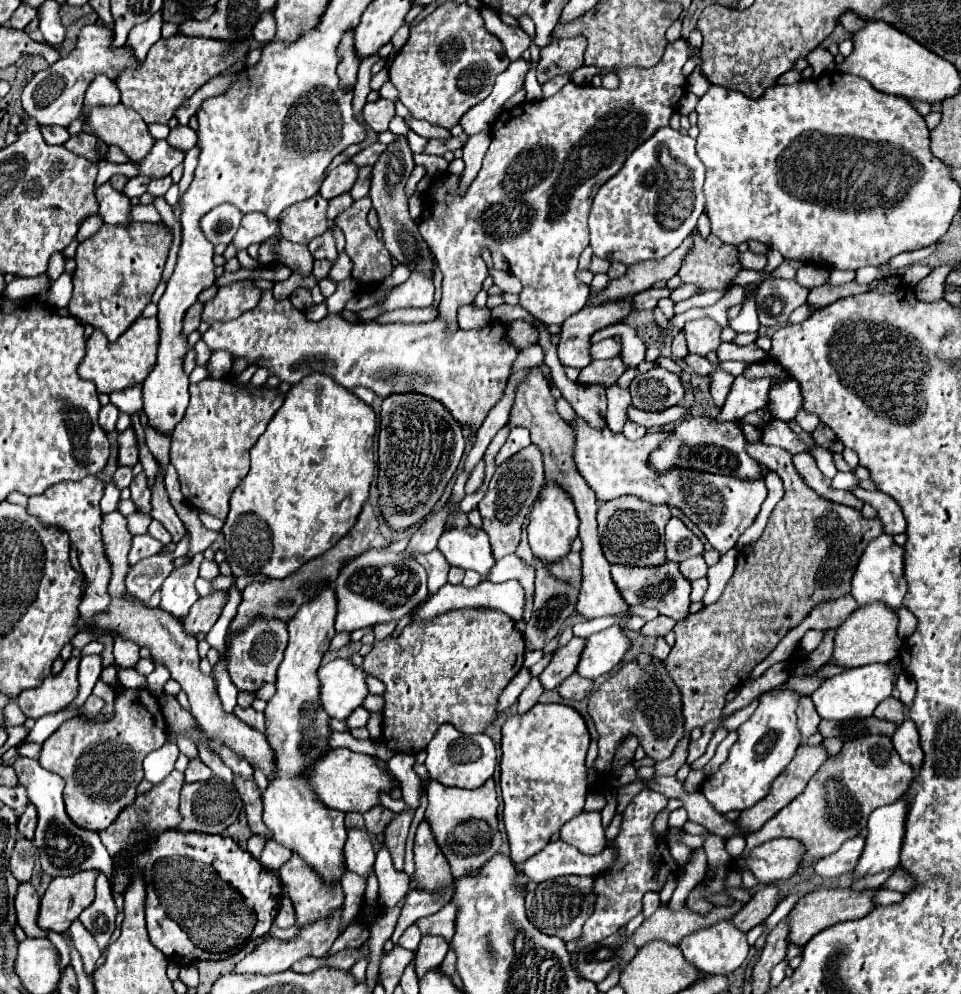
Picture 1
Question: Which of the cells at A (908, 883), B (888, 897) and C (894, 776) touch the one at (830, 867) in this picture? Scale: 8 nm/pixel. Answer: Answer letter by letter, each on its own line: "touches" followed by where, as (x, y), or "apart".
A: apart
B: apart
C: touches (835, 851)

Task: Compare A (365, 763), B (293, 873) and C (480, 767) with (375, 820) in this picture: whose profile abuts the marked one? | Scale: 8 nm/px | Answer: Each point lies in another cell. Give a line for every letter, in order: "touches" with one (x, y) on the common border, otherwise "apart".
A: touches (371, 808)
B: apart
C: apart

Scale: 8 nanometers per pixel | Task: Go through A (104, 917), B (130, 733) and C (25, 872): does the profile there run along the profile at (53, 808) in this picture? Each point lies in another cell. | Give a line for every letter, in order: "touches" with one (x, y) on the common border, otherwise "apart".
A: touches (106, 876)
B: touches (63, 799)
C: touches (36, 848)

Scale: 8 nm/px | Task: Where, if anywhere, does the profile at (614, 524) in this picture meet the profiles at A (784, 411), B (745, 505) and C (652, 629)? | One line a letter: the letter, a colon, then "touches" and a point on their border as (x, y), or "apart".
A: apart
B: touches (639, 498)
C: apart

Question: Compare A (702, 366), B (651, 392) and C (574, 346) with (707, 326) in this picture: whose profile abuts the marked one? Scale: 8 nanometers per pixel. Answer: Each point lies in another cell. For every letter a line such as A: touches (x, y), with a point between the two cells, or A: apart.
A: touches (697, 354)
B: apart
C: apart

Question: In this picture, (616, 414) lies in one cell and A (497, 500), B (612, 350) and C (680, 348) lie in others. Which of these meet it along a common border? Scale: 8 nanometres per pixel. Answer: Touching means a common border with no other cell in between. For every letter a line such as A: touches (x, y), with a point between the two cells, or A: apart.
A: apart
B: apart
C: apart

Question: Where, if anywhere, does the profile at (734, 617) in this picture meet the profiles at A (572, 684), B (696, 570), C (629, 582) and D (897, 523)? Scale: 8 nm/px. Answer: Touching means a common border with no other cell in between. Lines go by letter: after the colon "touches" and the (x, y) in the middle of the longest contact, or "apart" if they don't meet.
A: apart
B: apart
C: touches (683, 619)
D: touches (881, 524)

